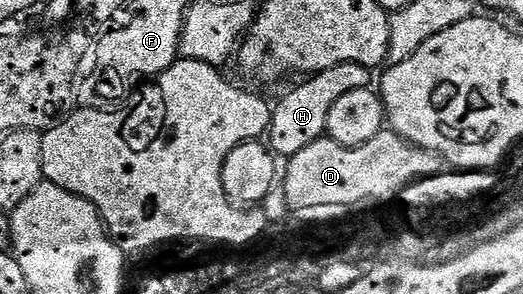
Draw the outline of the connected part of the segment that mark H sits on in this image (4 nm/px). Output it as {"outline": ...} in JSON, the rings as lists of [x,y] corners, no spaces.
{"outline":[[[346,62],[333,68],[325,68],[320,74],[312,74],[302,79],[300,86],[295,86],[283,99],[274,103],[271,112],[271,129],[269,131],[269,146],[280,159],[289,160],[301,148],[309,148],[318,138],[327,133],[329,111],[333,104],[345,96],[345,92],[357,92],[368,89],[372,85],[372,67]]]}

